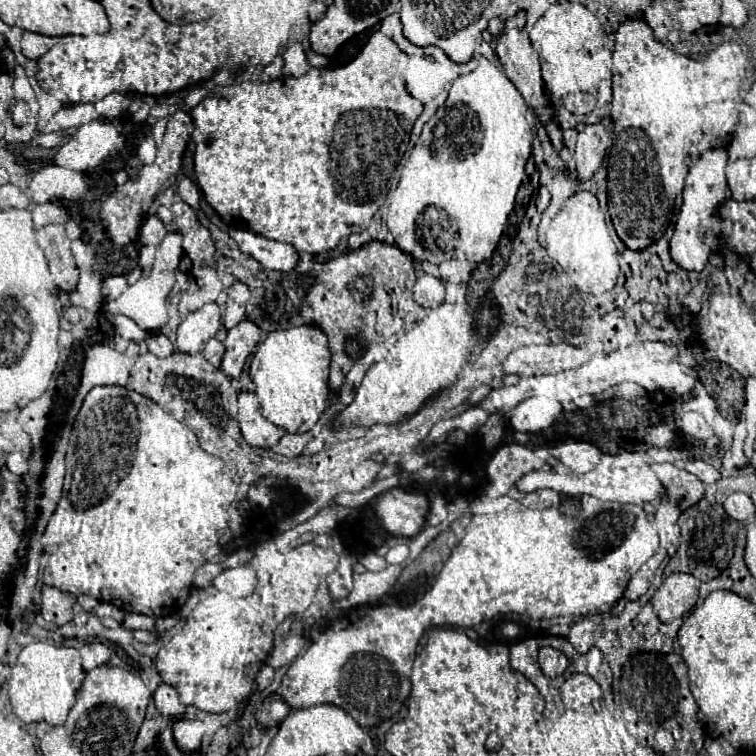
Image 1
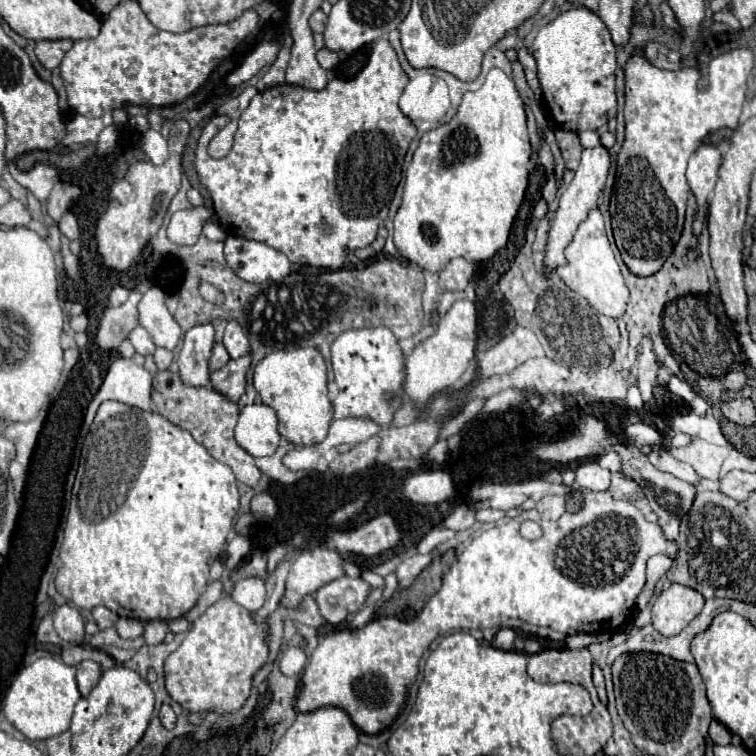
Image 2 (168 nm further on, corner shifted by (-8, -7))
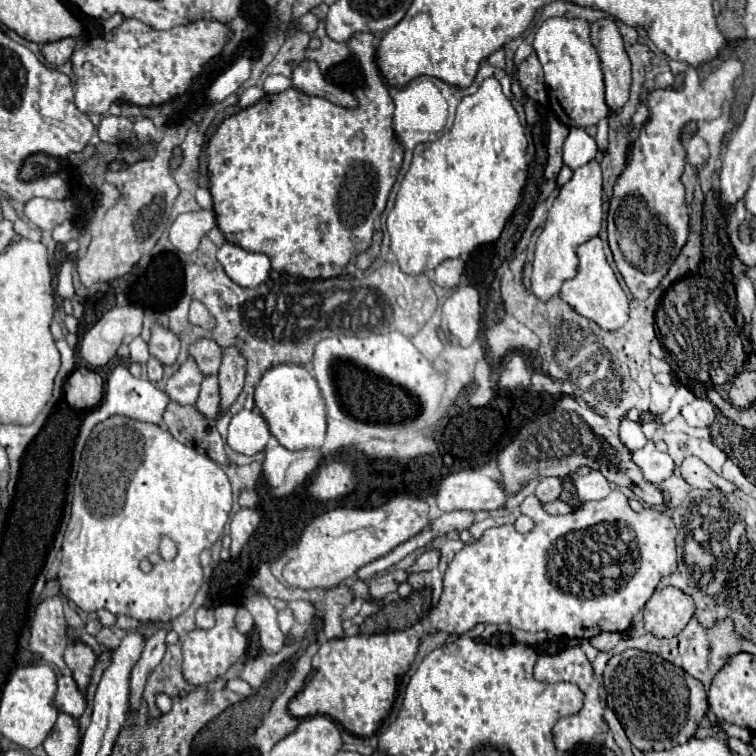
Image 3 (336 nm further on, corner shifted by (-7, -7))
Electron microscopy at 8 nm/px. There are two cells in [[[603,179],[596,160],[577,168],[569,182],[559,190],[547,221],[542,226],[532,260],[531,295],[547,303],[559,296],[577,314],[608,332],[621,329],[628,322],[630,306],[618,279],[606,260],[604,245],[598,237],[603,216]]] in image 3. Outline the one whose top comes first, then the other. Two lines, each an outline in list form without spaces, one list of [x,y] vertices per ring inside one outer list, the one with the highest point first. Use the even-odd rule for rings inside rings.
[[[596,160],[577,168],[569,182],[559,190],[559,196],[555,198],[547,221],[542,226],[543,232],[539,234],[535,246],[535,254],[532,260],[532,273],[530,274],[531,295],[536,299],[547,303],[560,294],[564,282],[572,280],[578,274],[580,260],[577,257],[577,247],[598,237],[601,230],[603,216],[603,179],[600,163]]]
[[[595,237],[577,247],[577,257],[580,260],[578,274],[572,280],[564,282],[558,296],[568,307],[573,308],[577,314],[587,318],[590,322],[598,324],[600,329],[608,332],[621,329],[628,322],[630,306],[627,296],[623,292],[618,279],[606,260],[600,237]]]

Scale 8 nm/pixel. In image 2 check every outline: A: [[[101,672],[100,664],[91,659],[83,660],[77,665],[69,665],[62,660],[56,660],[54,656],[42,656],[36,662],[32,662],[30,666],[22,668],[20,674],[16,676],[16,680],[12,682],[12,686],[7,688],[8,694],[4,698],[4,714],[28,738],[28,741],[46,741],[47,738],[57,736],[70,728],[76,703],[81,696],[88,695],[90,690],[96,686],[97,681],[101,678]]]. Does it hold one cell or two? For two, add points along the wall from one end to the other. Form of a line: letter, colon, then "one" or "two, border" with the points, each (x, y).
A: two, border (76, 665), (75, 678), (81, 695)

